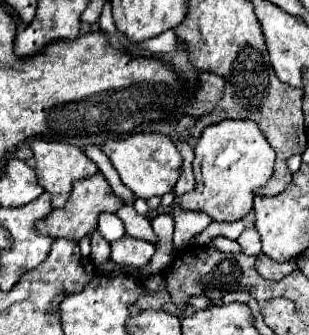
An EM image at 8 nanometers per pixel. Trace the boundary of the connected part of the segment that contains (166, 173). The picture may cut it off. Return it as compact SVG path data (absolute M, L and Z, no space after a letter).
M141 131L121 141L105 141L101 149L109 157L121 181L135 193L135 197L141 197L141 199L151 199L155 195L163 197L175 187L179 179L183 159L167 135L155 133L155 131Z

